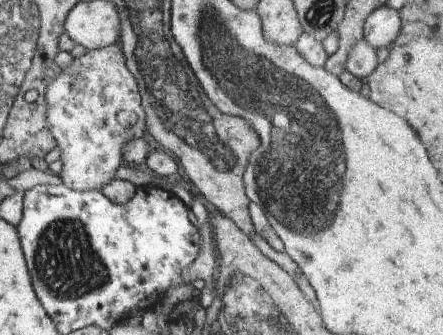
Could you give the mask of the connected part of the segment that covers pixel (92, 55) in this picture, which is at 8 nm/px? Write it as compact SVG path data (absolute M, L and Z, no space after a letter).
M115 44L87 50L81 57L73 58L69 67L61 70L57 79L47 87L47 123L51 135L61 148L63 169L60 178L73 191L101 191L115 179L115 172L122 165L123 147L127 141L145 135L146 111L142 106L137 80L127 69L126 59Z

